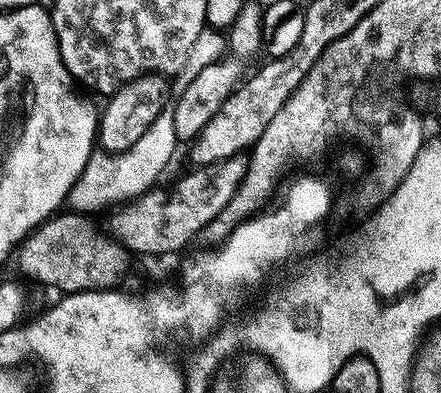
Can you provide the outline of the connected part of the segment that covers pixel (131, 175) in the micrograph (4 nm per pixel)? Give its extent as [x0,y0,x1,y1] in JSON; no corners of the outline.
[69,111,179,215]

